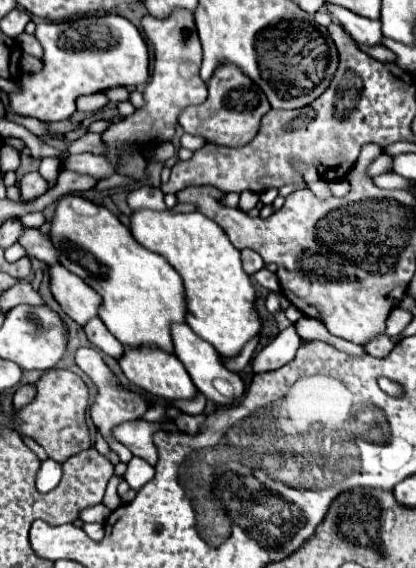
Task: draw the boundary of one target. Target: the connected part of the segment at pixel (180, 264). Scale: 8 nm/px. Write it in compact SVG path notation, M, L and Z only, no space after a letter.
M136 210L132 214L132 236L148 250L160 254L168 260L168 264L182 276L186 288L188 314L186 324L206 342L210 342L222 358L236 358L240 350L262 332L264 320L260 318L256 306L256 290L250 282L250 276L242 268L240 250L230 244L224 230L210 218L200 212L190 214L170 214L170 212L154 212L154 210Z

